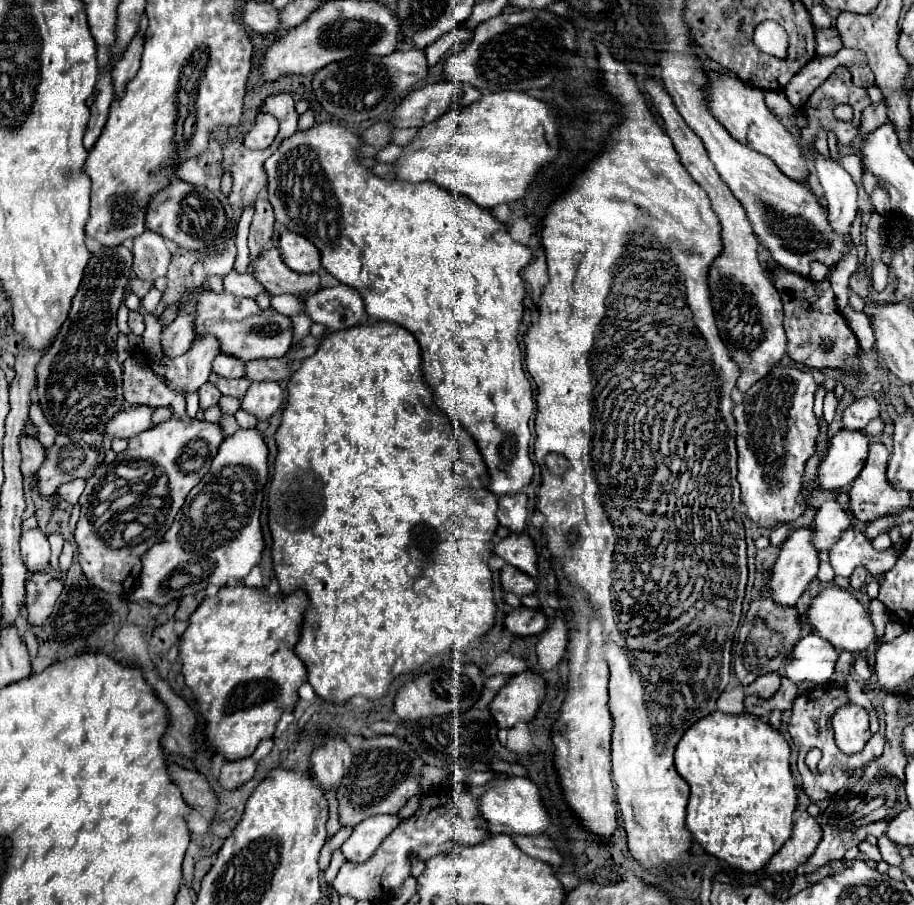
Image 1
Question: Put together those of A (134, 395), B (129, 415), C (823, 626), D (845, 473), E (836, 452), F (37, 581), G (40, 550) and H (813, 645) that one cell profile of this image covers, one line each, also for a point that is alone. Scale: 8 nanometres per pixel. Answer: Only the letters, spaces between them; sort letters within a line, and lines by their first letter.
A
B
C
D E
F
G
H

